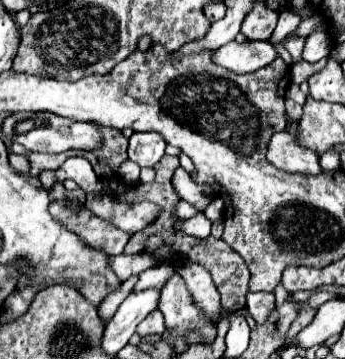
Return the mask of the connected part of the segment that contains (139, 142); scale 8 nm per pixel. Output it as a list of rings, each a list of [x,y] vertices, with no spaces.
[[[135,132],[129,138],[129,160],[139,166],[155,166],[165,156],[165,138],[157,132]]]

